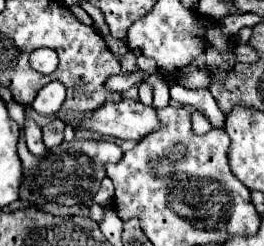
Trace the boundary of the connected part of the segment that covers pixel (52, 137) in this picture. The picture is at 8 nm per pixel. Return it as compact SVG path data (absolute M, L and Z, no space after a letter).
M53 119L43 127L43 143L47 149L63 143L63 129L65 129L65 123L61 119Z

